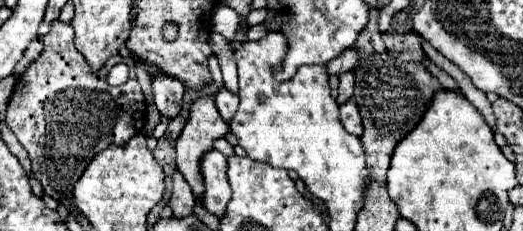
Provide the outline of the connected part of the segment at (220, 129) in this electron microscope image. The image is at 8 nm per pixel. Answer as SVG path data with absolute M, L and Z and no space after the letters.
M198 99L192 105L188 123L186 123L184 131L180 133L180 137L176 141L176 163L178 163L178 171L182 173L182 177L186 179L186 183L192 187L192 193L194 193L198 205L202 205L202 199L204 199L204 179L202 179L202 173L200 173L202 155L214 147L214 141L216 139L224 139L228 131L230 131L230 127L226 123L222 123L222 117L218 115L218 111L214 107L214 99Z

